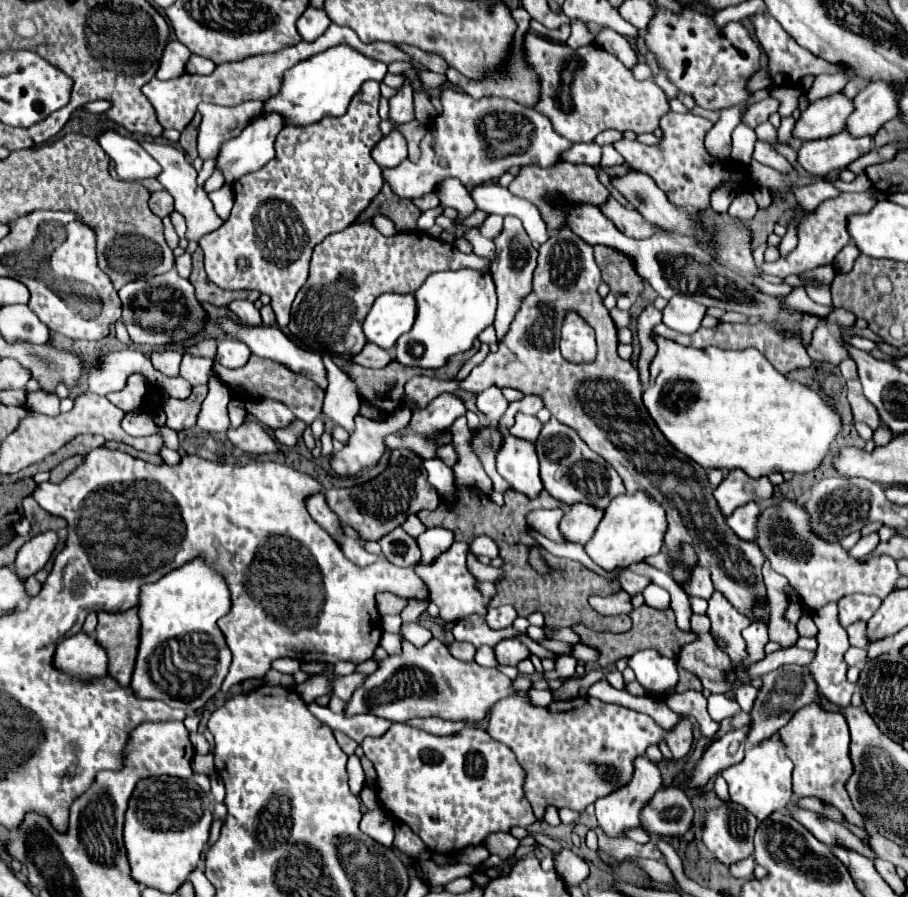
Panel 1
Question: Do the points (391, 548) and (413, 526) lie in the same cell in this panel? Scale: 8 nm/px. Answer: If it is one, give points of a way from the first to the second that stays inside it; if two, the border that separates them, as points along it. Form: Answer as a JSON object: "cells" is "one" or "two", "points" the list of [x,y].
{"cells":"two","points":[[401,527],[410,536],[412,536],[412,538],[416,539]]}

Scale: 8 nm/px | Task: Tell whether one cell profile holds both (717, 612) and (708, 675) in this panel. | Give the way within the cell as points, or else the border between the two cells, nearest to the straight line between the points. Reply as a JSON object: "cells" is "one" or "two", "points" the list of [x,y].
{"cells":"two","points":[[706,615],[708,618],[710,618],[710,622],[712,623],[711,633],[715,638],[717,646],[730,657],[730,660],[733,663]]}

